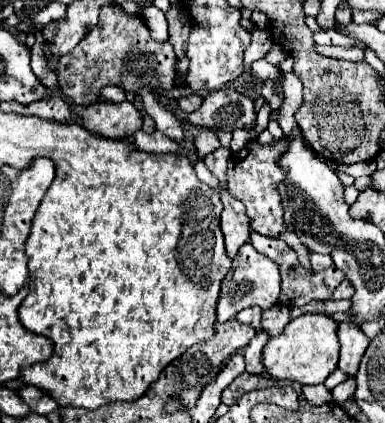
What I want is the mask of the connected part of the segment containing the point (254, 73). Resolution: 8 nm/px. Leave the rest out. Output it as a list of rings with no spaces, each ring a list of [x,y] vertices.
[[[265,59],[253,61],[249,73],[251,73],[251,77],[253,77],[255,81],[261,81],[261,83],[265,83],[265,81],[269,81],[269,79],[271,79],[271,81],[279,81],[279,79],[281,79],[281,71],[279,71],[275,65],[267,63]]]

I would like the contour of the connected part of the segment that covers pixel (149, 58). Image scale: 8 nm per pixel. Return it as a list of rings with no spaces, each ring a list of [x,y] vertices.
[[[103,5],[99,11],[99,23],[97,27],[91,29],[91,35],[83,39],[73,51],[67,55],[59,57],[59,67],[57,67],[57,79],[59,79],[59,89],[63,95],[73,99],[77,105],[91,105],[99,101],[99,93],[107,85],[117,85],[123,91],[141,95],[141,89],[151,89],[153,95],[159,93],[159,89],[169,91],[175,87],[175,51],[169,41],[155,41],[149,33],[149,27],[145,25],[143,17],[139,13],[125,13],[119,5]]]

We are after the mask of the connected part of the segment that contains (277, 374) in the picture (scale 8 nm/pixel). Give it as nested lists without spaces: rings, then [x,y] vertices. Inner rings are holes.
[[[305,313],[291,319],[279,337],[273,337],[267,341],[263,349],[265,371],[273,379],[297,381],[301,385],[323,383],[327,375],[337,367],[337,359],[339,359],[337,329],[339,329],[339,323],[323,313]]]

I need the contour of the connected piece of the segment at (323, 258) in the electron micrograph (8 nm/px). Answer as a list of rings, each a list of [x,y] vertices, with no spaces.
[[[311,253],[311,267],[313,267],[313,271],[315,273],[319,273],[319,271],[325,271],[327,267],[331,267],[333,265],[333,259],[329,257],[329,255],[319,255],[319,253]]]

